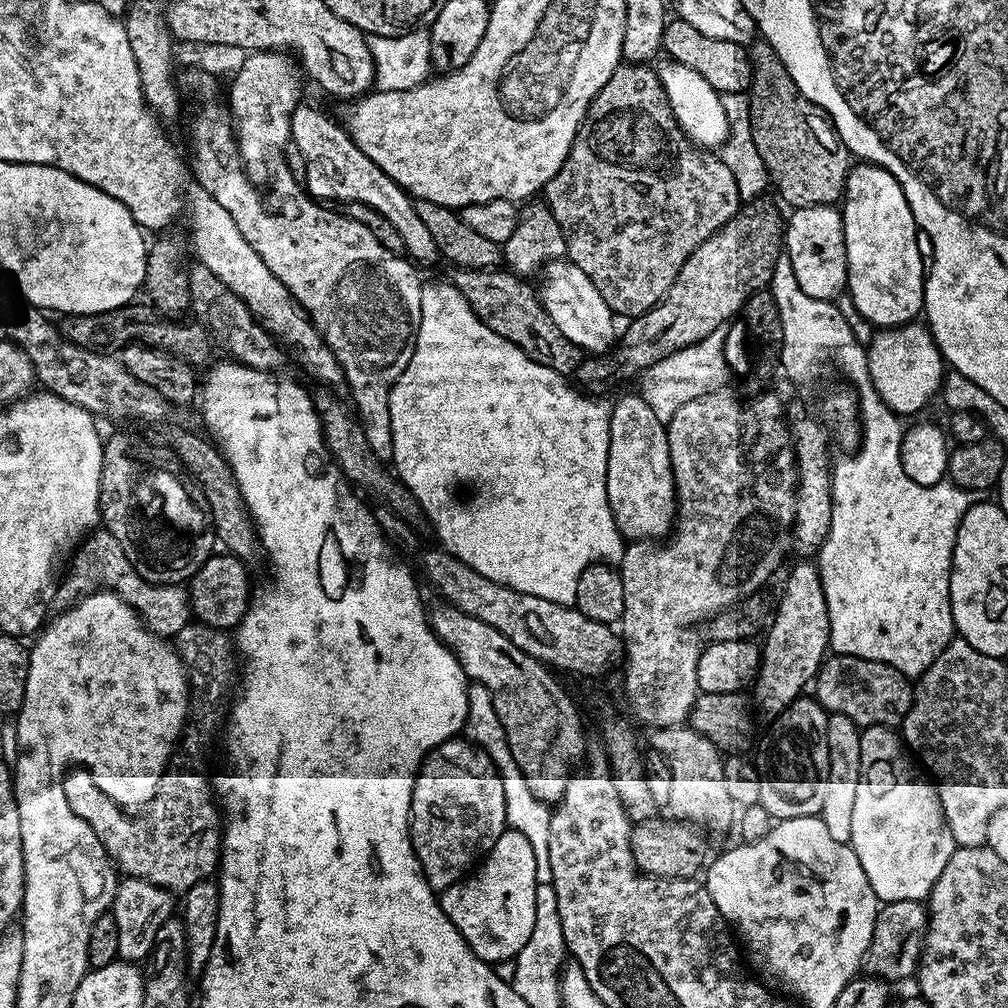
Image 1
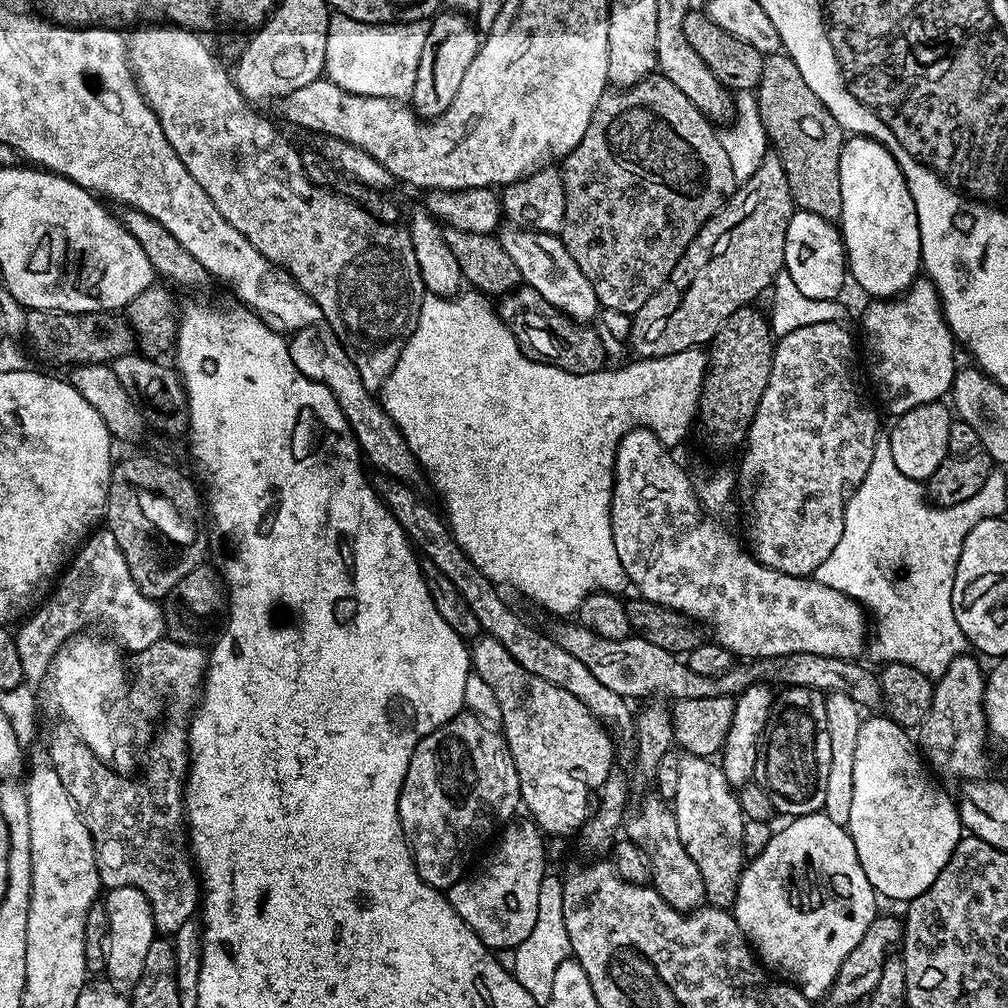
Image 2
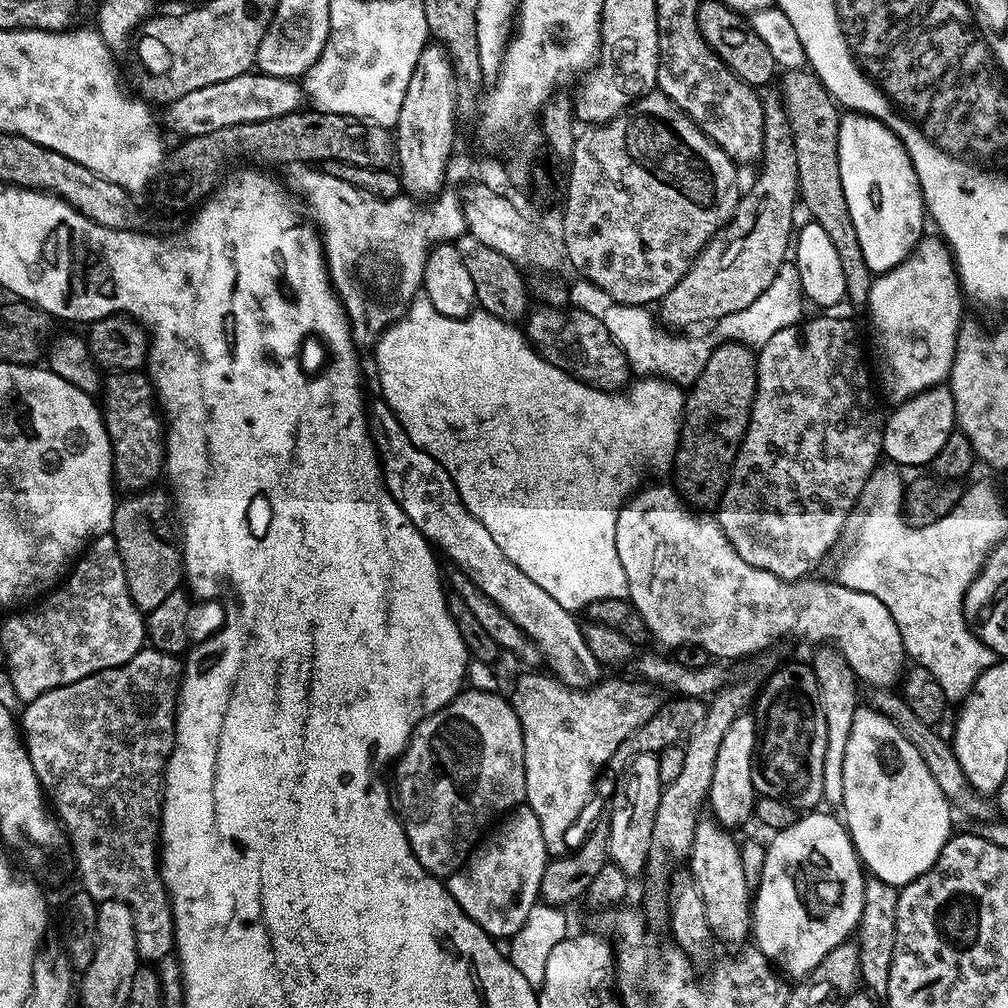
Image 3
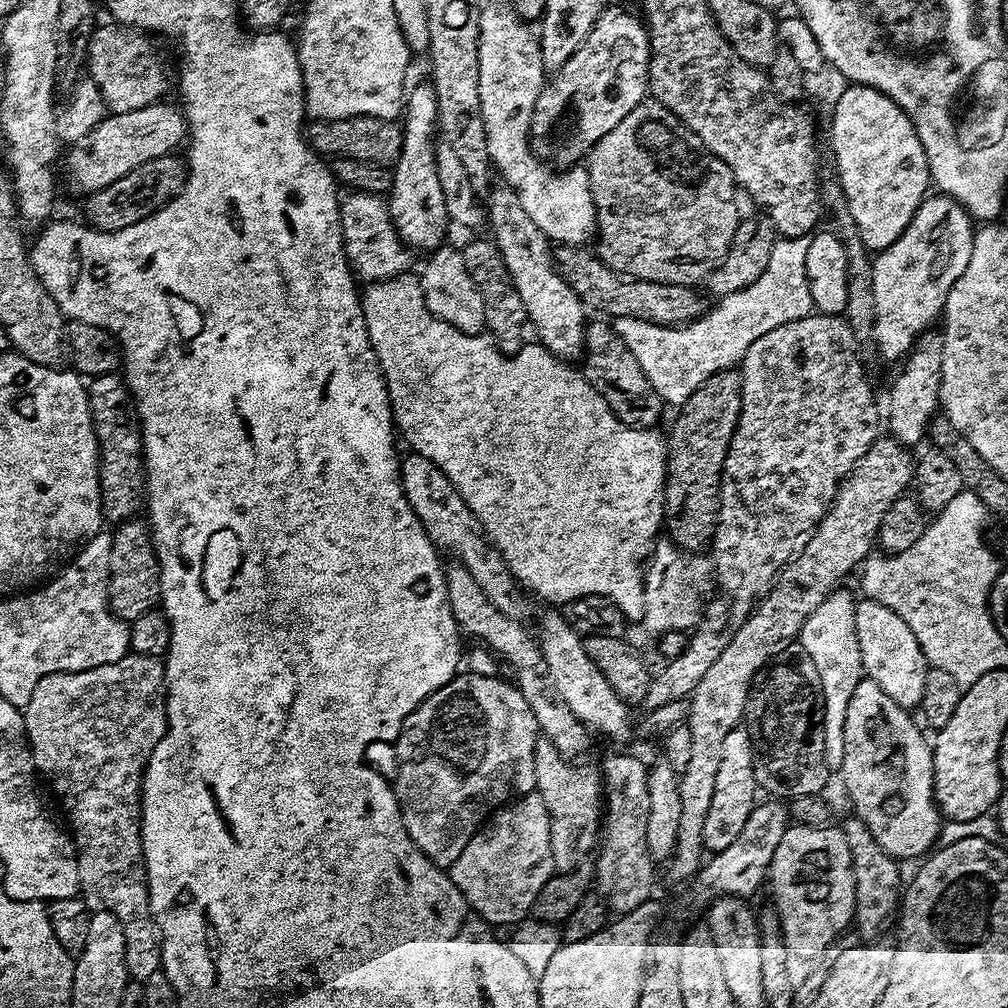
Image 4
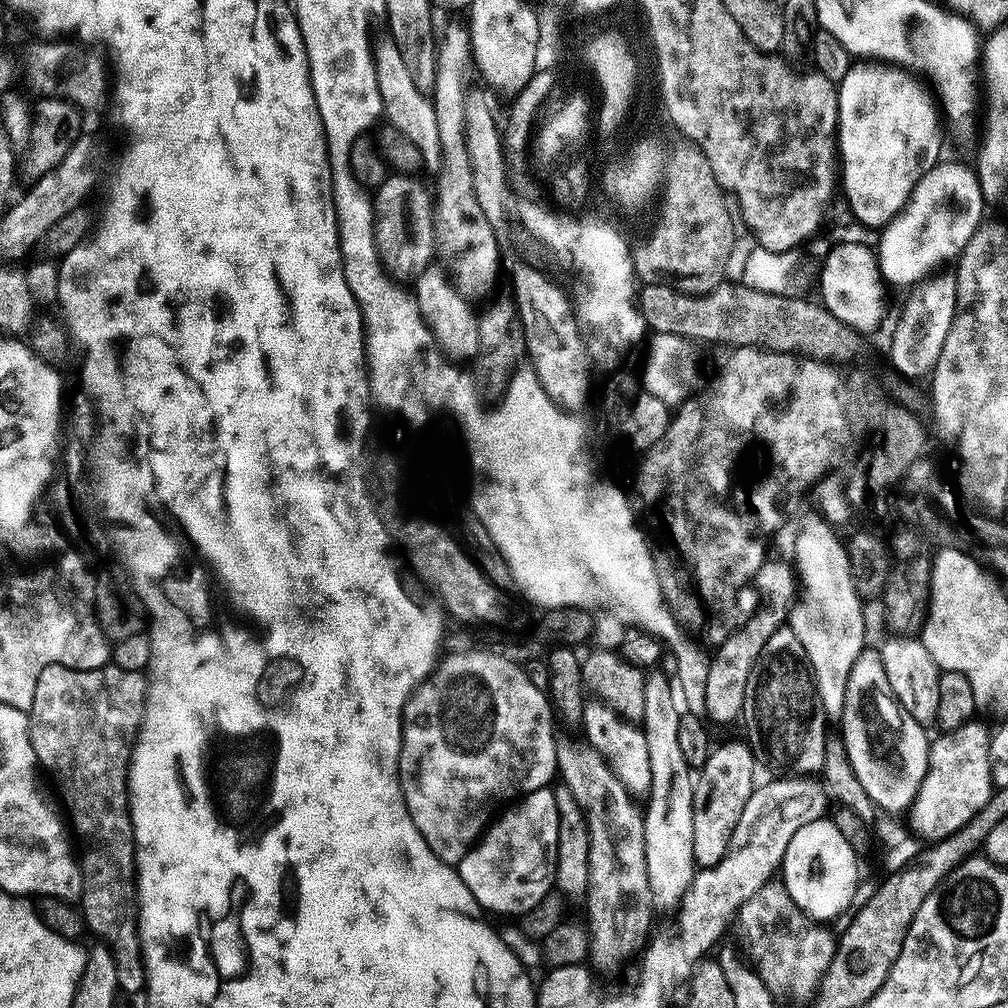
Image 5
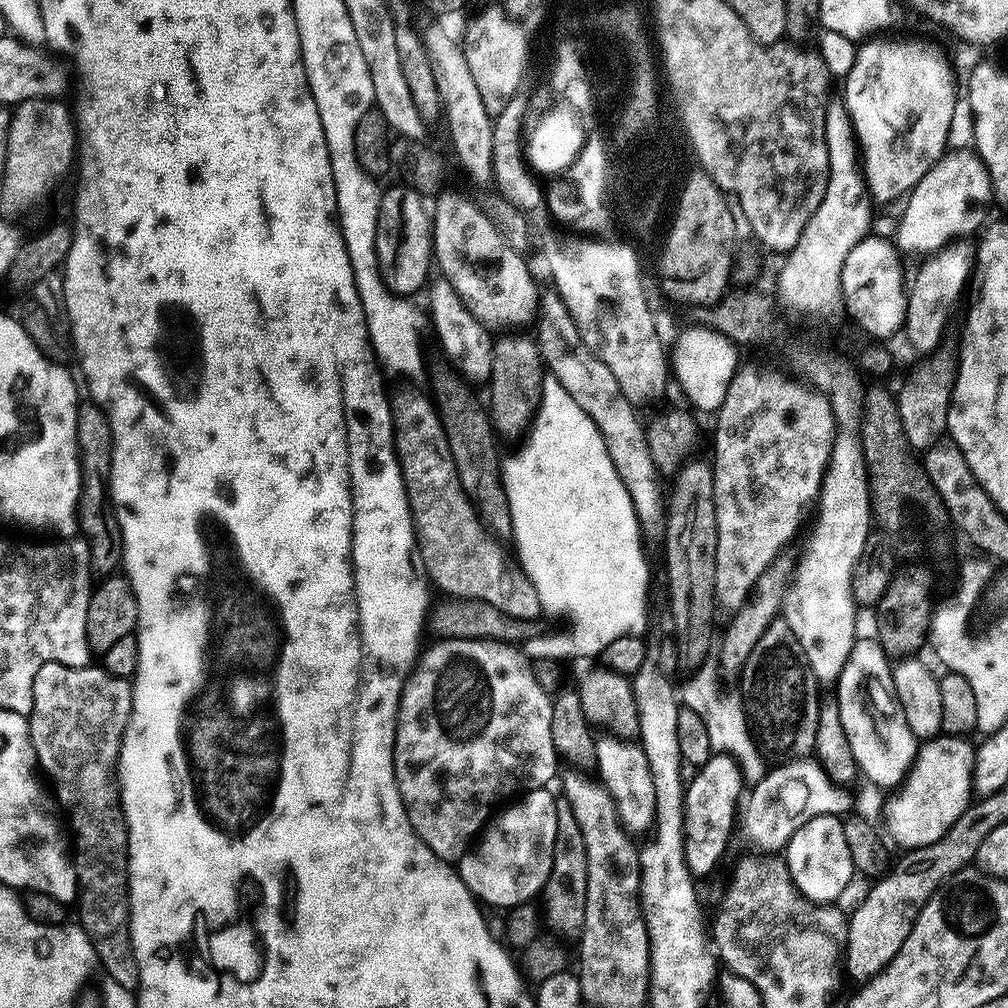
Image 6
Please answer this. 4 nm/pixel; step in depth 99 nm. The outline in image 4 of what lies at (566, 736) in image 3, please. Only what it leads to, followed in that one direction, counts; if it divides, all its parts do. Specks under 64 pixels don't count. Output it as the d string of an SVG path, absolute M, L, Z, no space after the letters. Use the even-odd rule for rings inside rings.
M539 739L534 750L536 791L550 814L550 854L557 873L581 867L593 855L602 827L602 790L600 776L592 768L575 768L575 763L561 757L556 747L546 739Z

